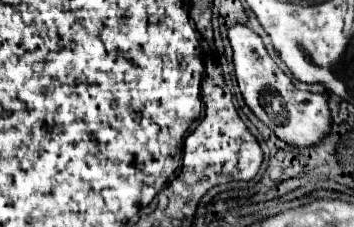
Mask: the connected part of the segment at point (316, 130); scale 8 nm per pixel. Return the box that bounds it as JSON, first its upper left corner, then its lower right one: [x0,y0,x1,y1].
[228,22,330,146]

